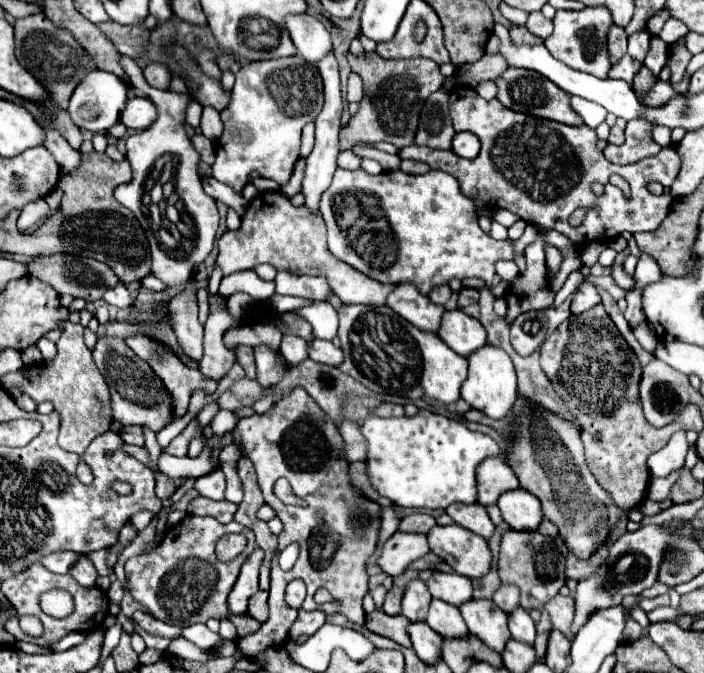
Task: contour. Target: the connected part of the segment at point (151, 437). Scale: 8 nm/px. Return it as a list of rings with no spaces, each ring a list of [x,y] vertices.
[[[143,428],[143,436],[145,436],[145,446],[147,446],[147,450],[151,452],[151,458],[153,458],[153,462],[155,462],[157,456],[163,452],[163,450],[159,448],[159,444],[157,444],[155,432],[151,432],[149,428]]]

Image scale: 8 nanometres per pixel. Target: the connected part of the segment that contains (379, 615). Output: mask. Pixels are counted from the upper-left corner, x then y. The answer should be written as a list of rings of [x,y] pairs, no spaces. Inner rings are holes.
[[[375,610],[367,616],[367,628],[371,632],[387,636],[387,638],[399,642],[401,646],[411,646],[409,632],[407,632],[409,624],[411,624],[411,620],[405,620],[405,616],[389,616],[381,610]]]

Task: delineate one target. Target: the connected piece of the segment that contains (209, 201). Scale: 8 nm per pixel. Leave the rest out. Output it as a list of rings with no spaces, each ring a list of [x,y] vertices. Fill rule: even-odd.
[[[149,84],[139,88],[139,94],[147,94],[157,110],[157,122],[127,138],[127,160],[133,168],[133,178],[113,190],[119,204],[129,208],[141,222],[149,246],[151,246],[151,274],[157,276],[167,288],[183,286],[197,264],[201,264],[213,248],[215,232],[219,226],[219,212],[215,200],[205,194],[199,178],[201,156],[193,148],[185,132],[185,110],[191,102],[189,94],[155,90]],[[175,194],[175,208],[169,208],[169,196]]]

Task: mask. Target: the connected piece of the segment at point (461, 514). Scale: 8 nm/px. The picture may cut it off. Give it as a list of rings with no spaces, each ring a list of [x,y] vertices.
[[[451,504],[447,508],[447,514],[455,520],[455,524],[483,536],[485,540],[489,540],[495,532],[495,524],[491,522],[487,510],[481,504]]]

